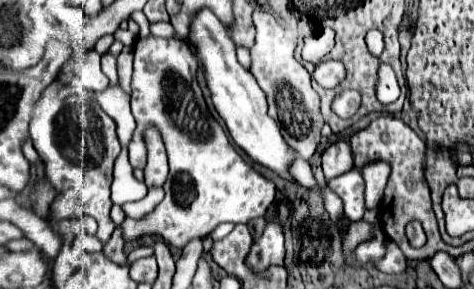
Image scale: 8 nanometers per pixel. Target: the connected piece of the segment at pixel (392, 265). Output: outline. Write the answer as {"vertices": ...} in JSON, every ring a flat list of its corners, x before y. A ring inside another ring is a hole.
{"vertices":[[390,243,388,245,388,251,386,251,386,257,382,261,378,261,376,267,380,271,402,273,402,271,406,271,406,257,404,257,404,253,400,251,400,247,396,243]]}

